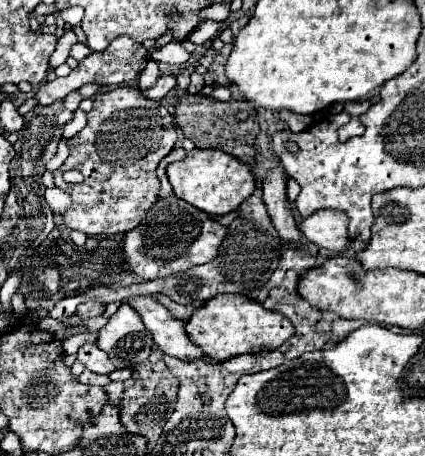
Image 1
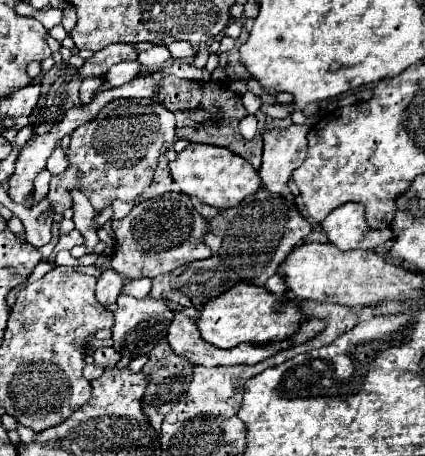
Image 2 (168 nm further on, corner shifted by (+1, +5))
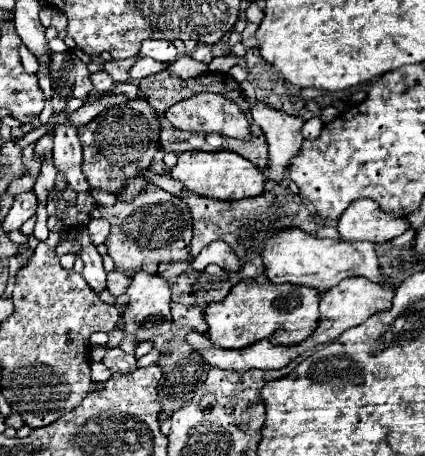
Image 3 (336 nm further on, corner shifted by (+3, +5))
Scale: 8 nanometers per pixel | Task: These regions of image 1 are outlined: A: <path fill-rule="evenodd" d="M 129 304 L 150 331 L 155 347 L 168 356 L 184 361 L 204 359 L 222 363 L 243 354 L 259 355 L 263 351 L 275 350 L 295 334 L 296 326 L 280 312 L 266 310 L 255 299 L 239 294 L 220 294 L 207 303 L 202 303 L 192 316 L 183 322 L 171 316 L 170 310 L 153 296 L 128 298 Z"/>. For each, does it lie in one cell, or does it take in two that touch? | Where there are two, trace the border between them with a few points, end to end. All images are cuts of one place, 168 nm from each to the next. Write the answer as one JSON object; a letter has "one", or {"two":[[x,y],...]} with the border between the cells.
{"A":{"two":[[184,322],[186,335],[202,351],[205,357]]}}

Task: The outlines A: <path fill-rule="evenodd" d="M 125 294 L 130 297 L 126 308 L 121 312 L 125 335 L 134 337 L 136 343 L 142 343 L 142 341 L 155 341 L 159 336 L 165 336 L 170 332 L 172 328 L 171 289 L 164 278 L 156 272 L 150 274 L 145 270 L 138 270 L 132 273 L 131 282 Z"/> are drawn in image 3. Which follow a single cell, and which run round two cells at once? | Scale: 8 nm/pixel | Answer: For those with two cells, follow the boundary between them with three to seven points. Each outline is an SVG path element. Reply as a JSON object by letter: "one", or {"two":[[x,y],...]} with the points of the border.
{"A":"one"}

